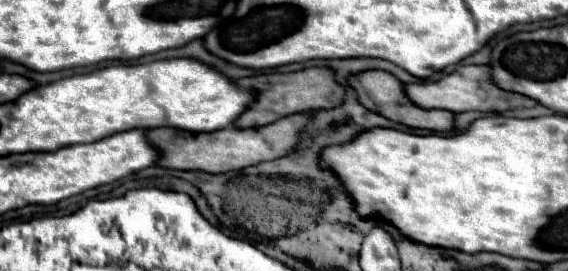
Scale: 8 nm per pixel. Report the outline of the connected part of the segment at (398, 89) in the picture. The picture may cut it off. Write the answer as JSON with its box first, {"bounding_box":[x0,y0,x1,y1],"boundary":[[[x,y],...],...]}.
{"bounding_box":[351,71,455,131],"boundary":[[[363,71],[355,77],[351,77],[351,87],[357,91],[359,101],[371,109],[377,111],[379,115],[409,125],[409,127],[417,127],[417,129],[431,129],[431,131],[449,131],[455,125],[455,115],[451,111],[441,111],[441,109],[423,109],[417,107],[413,101],[409,101],[409,97],[405,95],[405,85],[393,77],[387,71]]]}

